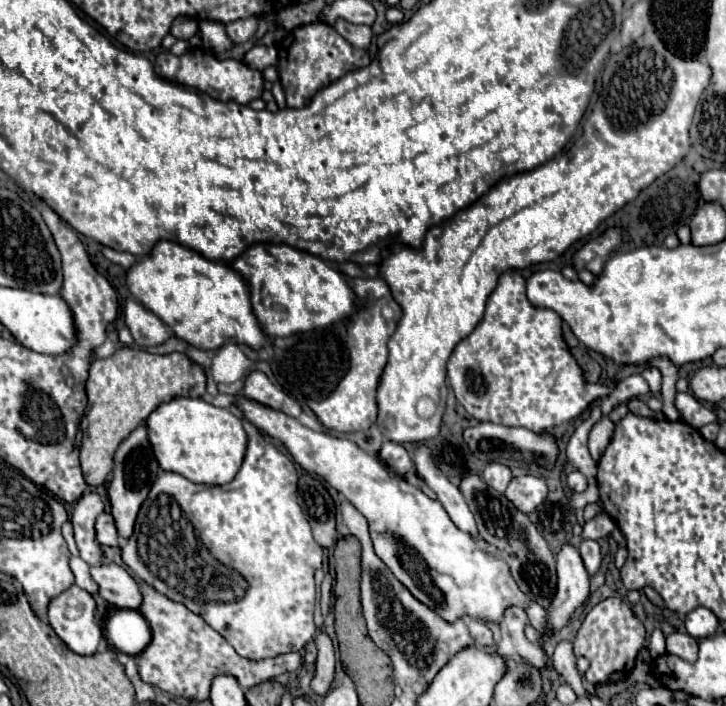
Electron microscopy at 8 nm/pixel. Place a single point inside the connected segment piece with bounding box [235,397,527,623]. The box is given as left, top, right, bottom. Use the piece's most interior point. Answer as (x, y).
(456, 575)

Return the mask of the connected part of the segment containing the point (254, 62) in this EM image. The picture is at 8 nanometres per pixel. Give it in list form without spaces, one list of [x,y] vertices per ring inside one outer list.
[[[255,45],[251,51],[245,53],[245,65],[263,71],[265,67],[277,65],[277,49],[275,47],[265,47],[265,45]]]

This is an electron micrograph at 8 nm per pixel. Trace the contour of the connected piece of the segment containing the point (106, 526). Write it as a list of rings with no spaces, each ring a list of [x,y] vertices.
[[[101,513],[97,517],[97,541],[101,545],[121,545],[121,537],[117,535],[115,519],[111,513]]]

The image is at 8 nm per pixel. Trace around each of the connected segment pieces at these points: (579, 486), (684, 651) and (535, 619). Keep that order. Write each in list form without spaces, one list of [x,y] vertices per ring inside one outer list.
[[[573,471],[573,473],[567,475],[567,485],[569,485],[575,493],[583,493],[583,491],[587,489],[587,479],[585,479],[583,473]]]
[[[687,633],[667,635],[667,653],[677,655],[689,663],[697,661],[697,641]]]
[[[529,603],[529,607],[525,609],[525,613],[527,613],[527,617],[529,617],[529,621],[531,621],[531,625],[537,629],[537,631],[543,631],[543,627],[545,627],[545,609],[541,607],[541,605],[537,605],[537,603]]]

